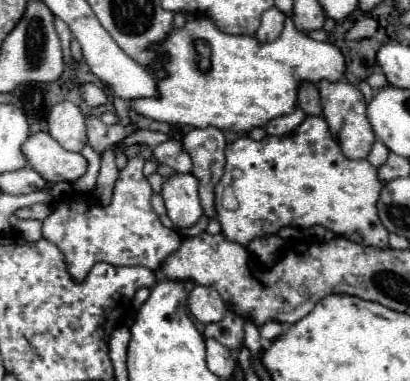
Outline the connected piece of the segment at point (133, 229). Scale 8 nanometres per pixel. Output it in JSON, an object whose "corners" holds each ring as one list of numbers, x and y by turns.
{"corners":[[86,115,86,131,88,131,88,145,98,155,114,147,126,155,128,163,118,173,110,205,102,207,94,203,94,199,90,199,90,195,86,193,72,193,68,199,60,199,58,203,54,203,52,213,42,221,44,239,58,245,58,249,64,253,72,277,84,277,84,273,88,273,88,269,92,269,92,265,100,261,122,267,142,265,152,271,158,271,166,261,166,257,180,247,182,237,176,229,164,227,158,215,152,211,150,205,152,187,142,173,144,163,152,159,152,149,148,145,122,147,122,141,136,131,134,125,120,125,120,123,104,125,98,117]]}

